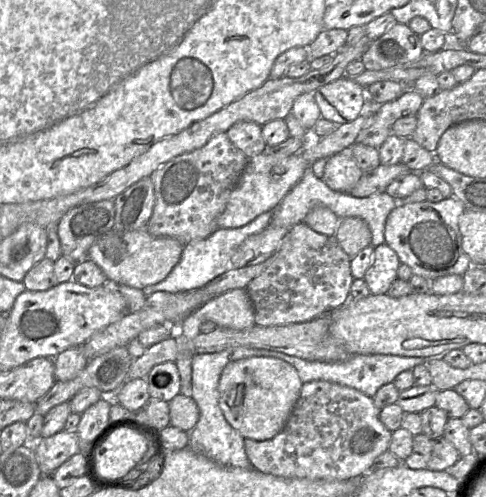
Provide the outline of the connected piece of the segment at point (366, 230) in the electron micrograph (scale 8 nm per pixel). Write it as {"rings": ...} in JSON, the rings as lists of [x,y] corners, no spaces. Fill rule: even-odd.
{"rings":[[[360,217],[340,219],[334,236],[351,259],[372,243],[369,225]]]}

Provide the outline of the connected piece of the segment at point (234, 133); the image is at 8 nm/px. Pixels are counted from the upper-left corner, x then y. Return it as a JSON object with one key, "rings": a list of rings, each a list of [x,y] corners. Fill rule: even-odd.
{"rings":[[[240,121],[233,124],[226,133],[230,141],[249,159],[264,152],[267,147],[261,130],[262,126],[255,122]]]}

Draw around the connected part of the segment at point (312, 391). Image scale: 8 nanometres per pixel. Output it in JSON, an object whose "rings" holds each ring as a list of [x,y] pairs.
{"rings":[[[324,380],[302,384],[299,398],[281,432],[264,441],[244,439],[245,453],[253,468],[279,477],[310,480],[361,479],[373,469],[374,460],[389,450],[392,432],[379,420],[380,409],[361,391]]]}

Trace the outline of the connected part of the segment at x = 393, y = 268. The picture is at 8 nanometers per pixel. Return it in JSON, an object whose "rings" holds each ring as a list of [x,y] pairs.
{"rings":[[[388,244],[374,248],[372,263],[363,278],[372,295],[387,293],[391,284],[398,279],[397,271],[401,263],[397,253]]]}

